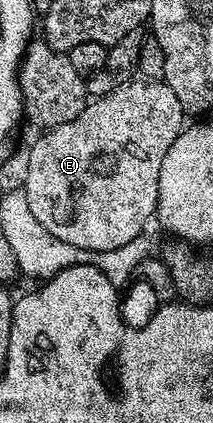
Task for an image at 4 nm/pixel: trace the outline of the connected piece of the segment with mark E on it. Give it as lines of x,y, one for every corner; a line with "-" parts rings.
135,80
108,96
87,101
84,112
68,124
45,131
34,142
26,162
28,208
47,234
78,248
104,252
120,248
147,229
156,214
160,164
172,148
172,140
184,128
184,111
172,88
162,80

